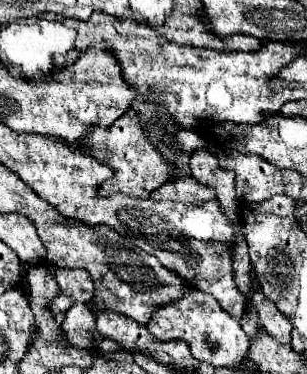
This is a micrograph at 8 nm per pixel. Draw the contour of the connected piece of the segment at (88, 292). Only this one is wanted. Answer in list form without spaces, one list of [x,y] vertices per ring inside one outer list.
[[[47,263],[47,269],[57,277],[59,295],[57,299],[47,299],[47,311],[51,315],[65,315],[65,311],[75,303],[87,303],[93,297],[93,279],[87,269],[61,269]]]

